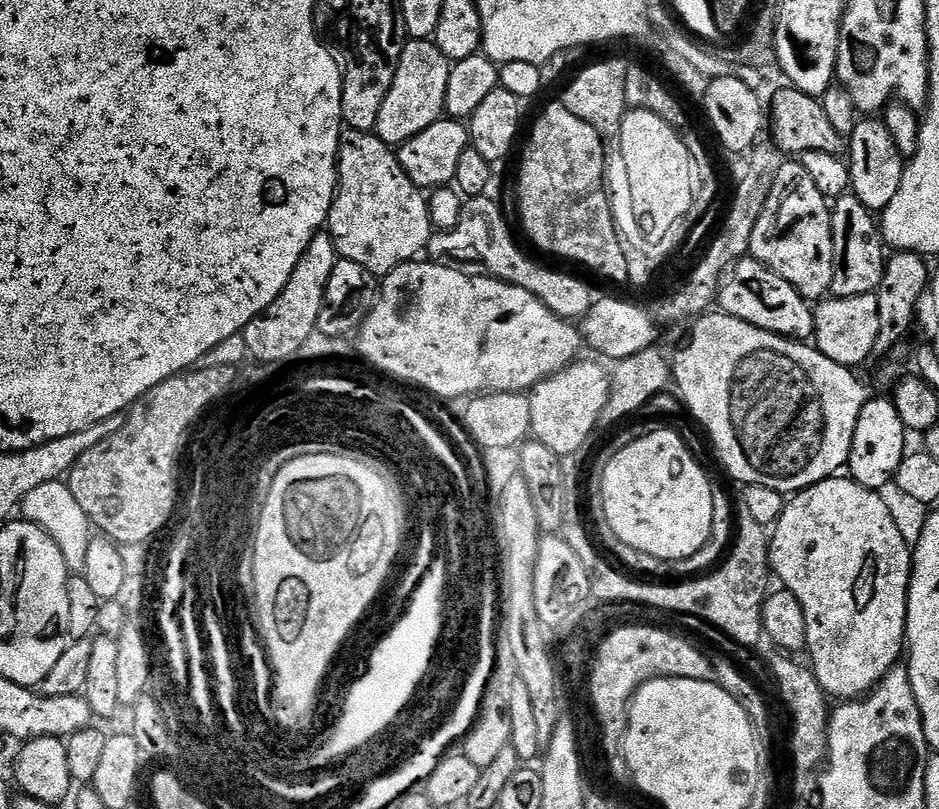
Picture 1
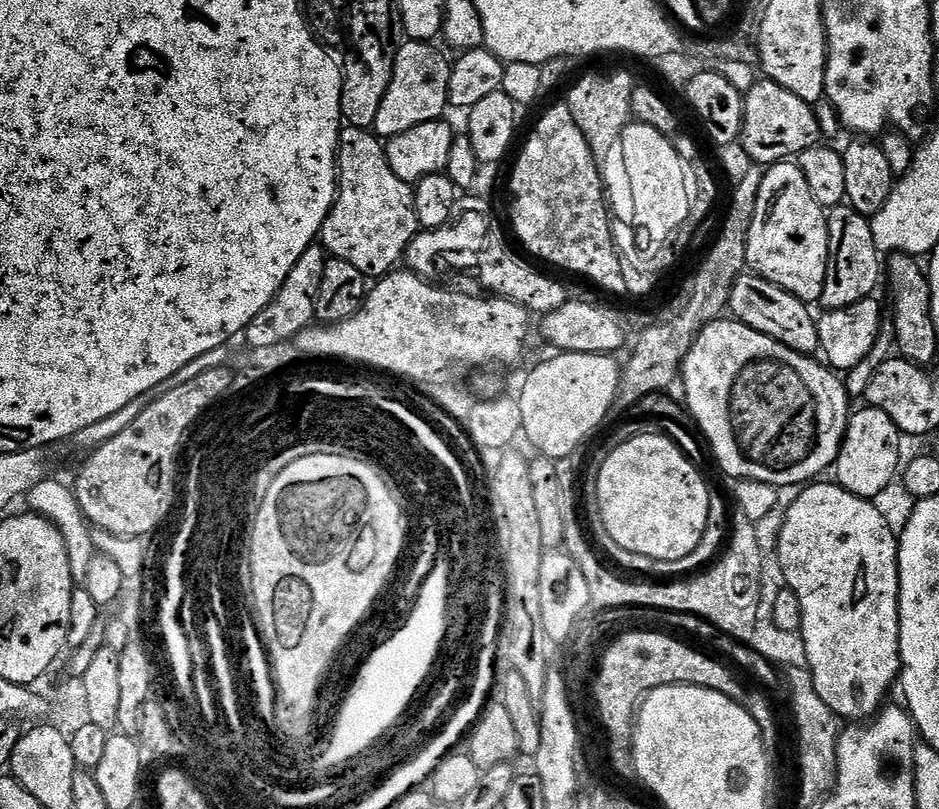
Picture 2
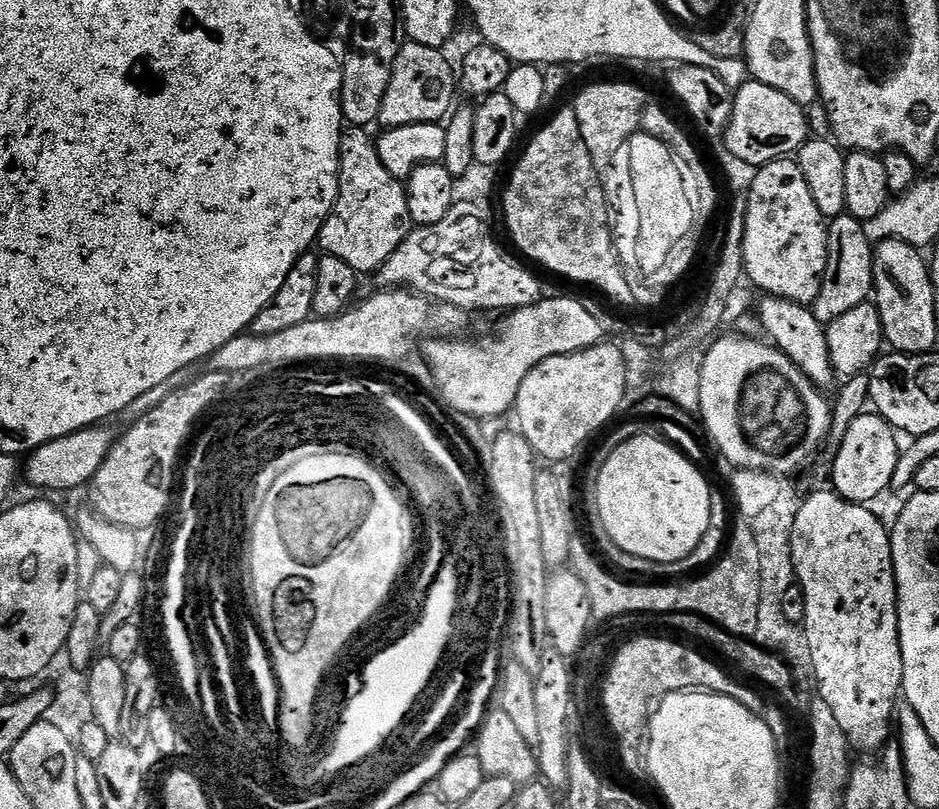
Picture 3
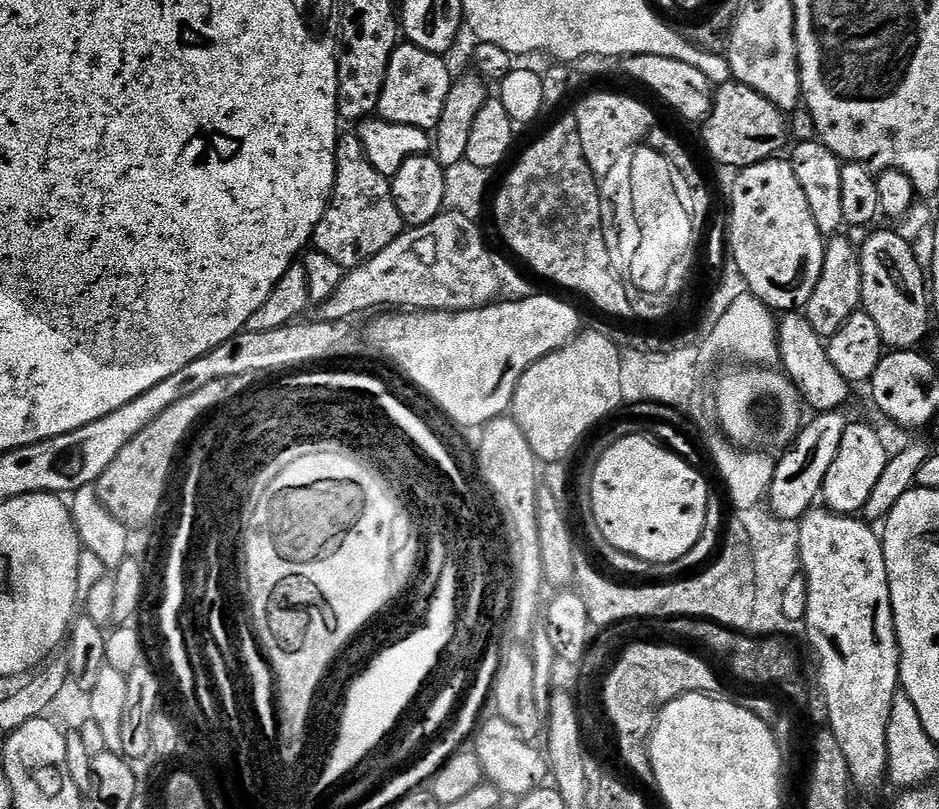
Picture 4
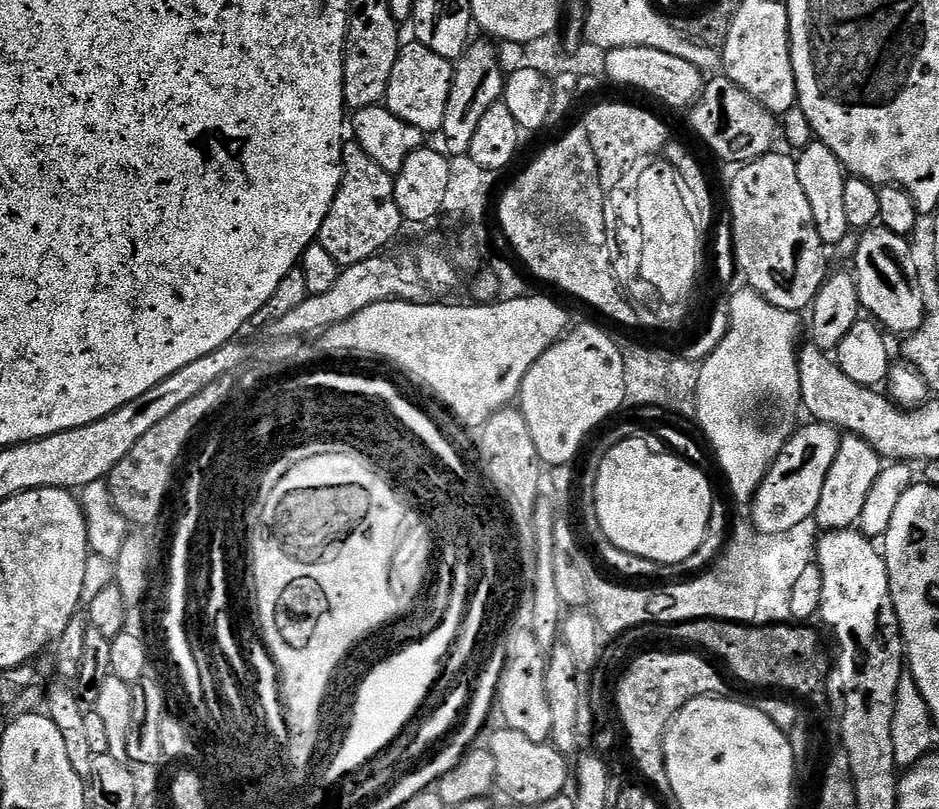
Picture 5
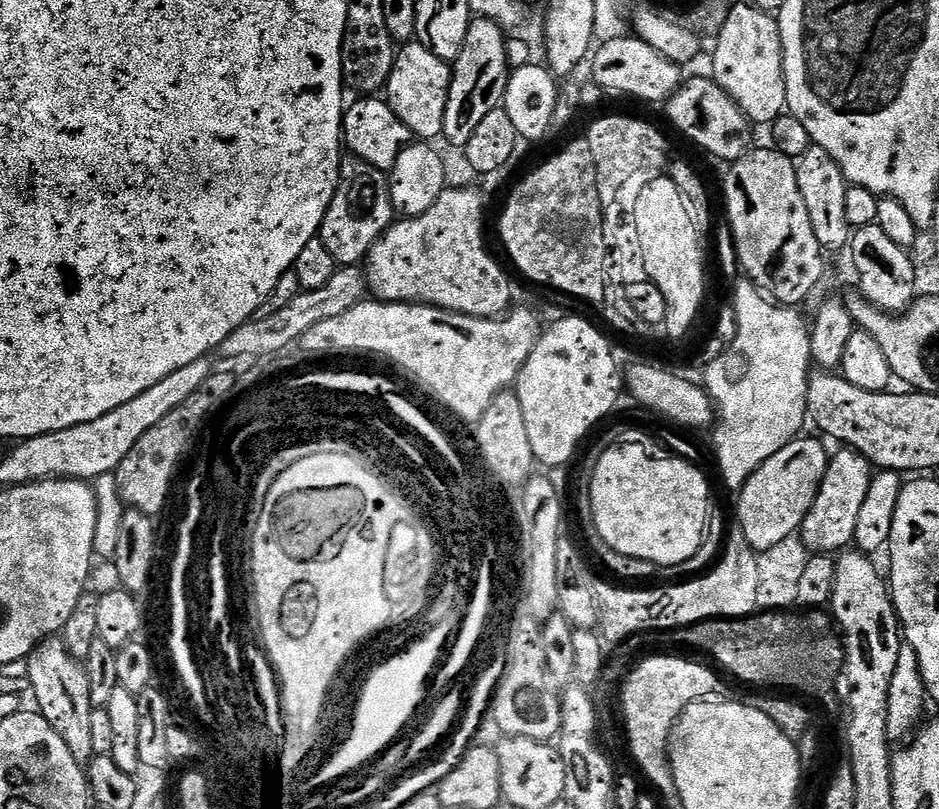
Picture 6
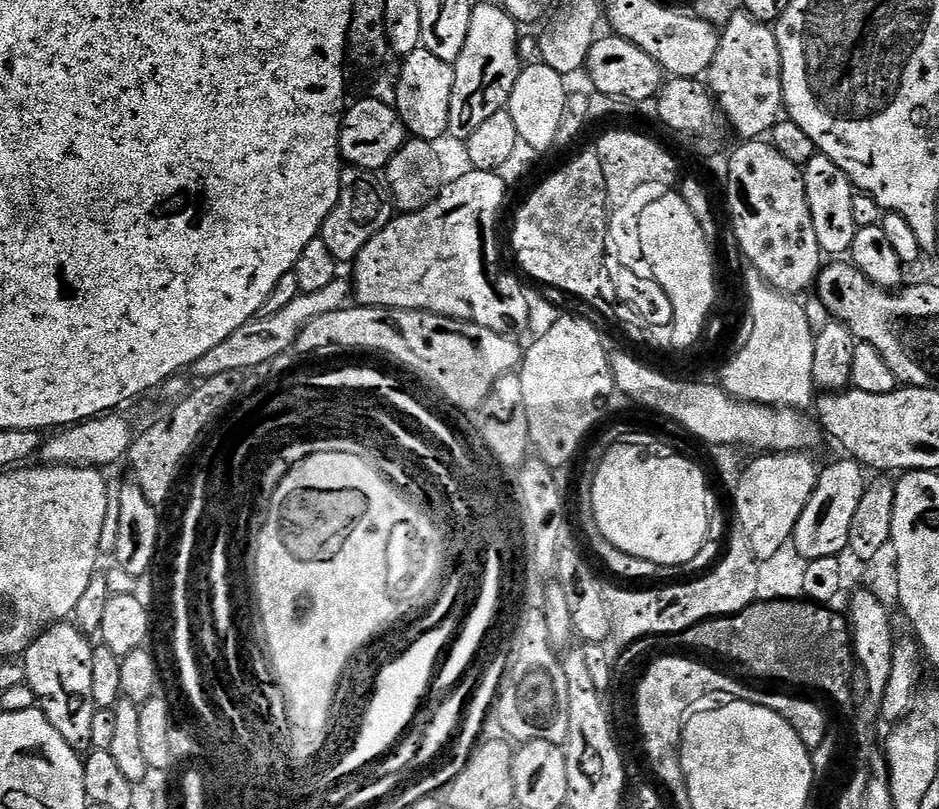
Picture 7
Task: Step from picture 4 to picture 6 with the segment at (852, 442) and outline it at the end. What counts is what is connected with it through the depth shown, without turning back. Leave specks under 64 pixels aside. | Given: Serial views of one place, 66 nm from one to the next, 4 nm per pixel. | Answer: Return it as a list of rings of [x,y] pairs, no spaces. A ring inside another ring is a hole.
[[[851,450],[840,451],[844,452],[829,459],[828,469],[821,480],[817,496],[798,531],[799,539],[804,541],[812,554],[836,554],[853,543],[854,525],[858,522],[862,502],[866,502],[866,490],[870,490],[874,475],[873,465],[862,454]]]

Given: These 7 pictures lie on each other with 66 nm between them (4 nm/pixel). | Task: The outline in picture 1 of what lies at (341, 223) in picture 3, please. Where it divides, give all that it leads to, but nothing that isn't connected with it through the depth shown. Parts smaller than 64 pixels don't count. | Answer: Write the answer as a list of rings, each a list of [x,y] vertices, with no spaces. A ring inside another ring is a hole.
[[[348,128],[341,131],[336,162],[336,196],[332,200],[332,209],[328,212],[326,231],[332,237],[337,257],[358,262],[358,266],[377,278],[387,276],[398,266],[413,263],[419,257],[416,255],[419,252],[421,255],[432,241],[434,229],[428,209],[428,196],[414,182],[410,182],[410,178],[402,170],[399,155],[375,134]]]

